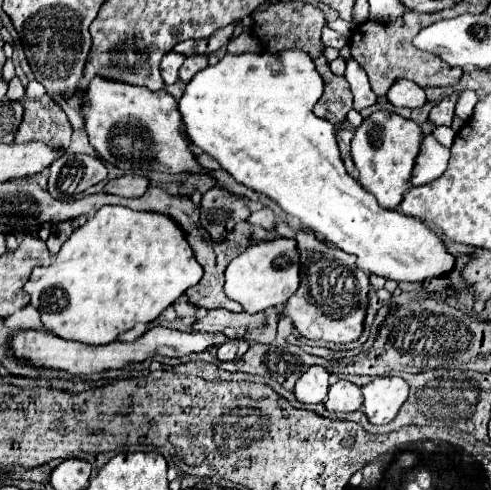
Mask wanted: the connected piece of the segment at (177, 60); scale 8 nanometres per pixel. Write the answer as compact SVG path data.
M174 51L164 57L164 61L160 63L160 71L162 71L162 79L166 85L172 85L178 81L178 69L184 63L184 59L186 59L184 55L178 55Z

